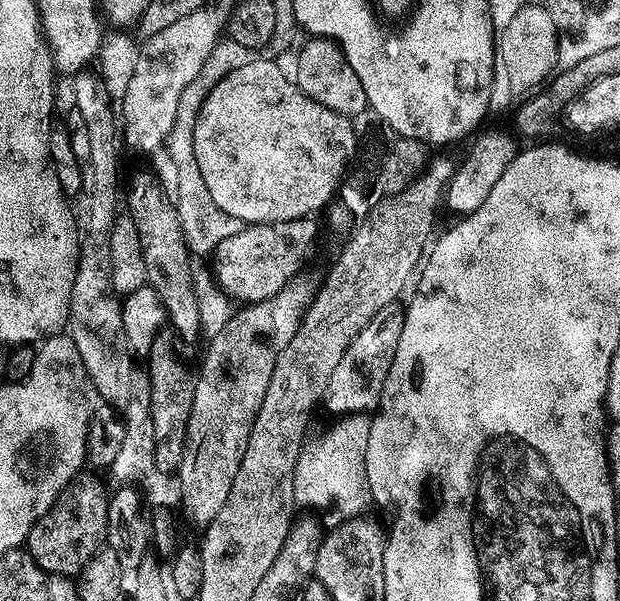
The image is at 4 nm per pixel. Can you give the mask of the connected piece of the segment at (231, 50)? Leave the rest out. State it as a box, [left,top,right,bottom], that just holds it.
[165,37,253,207]

